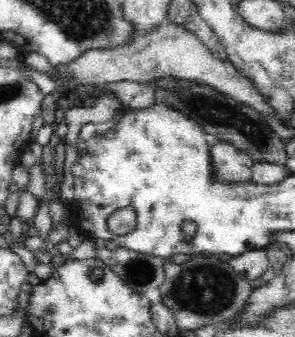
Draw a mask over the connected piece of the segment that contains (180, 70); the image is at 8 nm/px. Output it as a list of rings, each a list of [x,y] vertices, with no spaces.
[[[169,19],[158,22],[149,30],[136,30],[135,39],[130,43],[116,47],[112,51],[107,49],[92,49],[84,52],[80,57],[61,65],[66,71],[66,79],[78,85],[102,85],[113,81],[130,80],[142,85],[150,85],[154,78],[160,76],[174,76],[176,79],[198,81],[218,90],[220,93],[242,102],[263,115],[273,115],[266,101],[257,93],[252,82],[230,61],[229,58],[218,58],[212,54],[208,46],[192,33],[188,28],[171,23]]]

